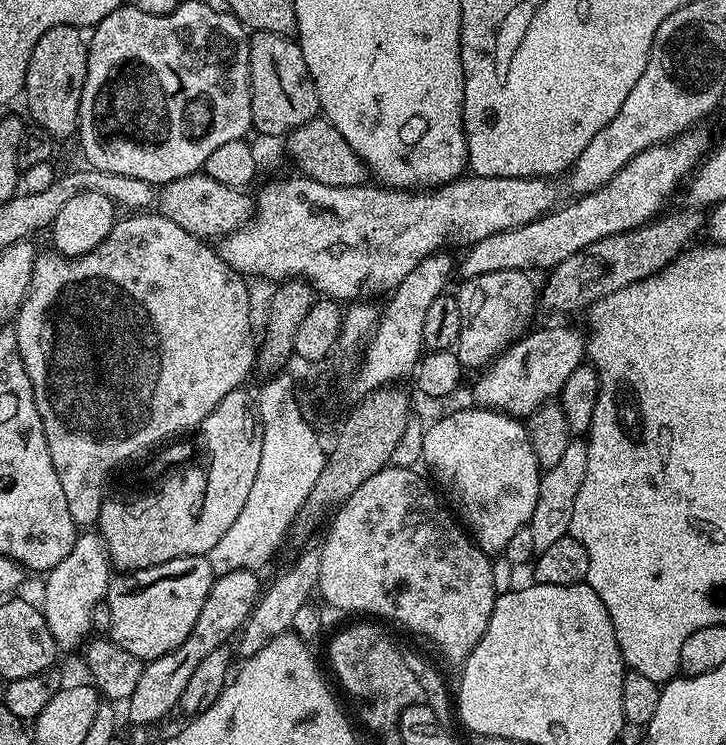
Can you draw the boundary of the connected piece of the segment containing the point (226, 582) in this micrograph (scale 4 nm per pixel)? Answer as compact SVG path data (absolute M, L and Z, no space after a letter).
M234 570L225 576L217 576L213 579L210 594L206 596L206 606L202 606L202 614L198 614L198 622L194 624L194 630L182 646L170 650L170 654L159 656L145 663L142 670L142 679L134 694L126 701L128 708L128 720L132 724L156 724L164 720L173 711L177 711L182 690L190 683L190 677L198 662L202 662L213 650L225 647L228 639L235 637L248 621L248 615L253 612L257 600L262 595L262 584L255 571Z

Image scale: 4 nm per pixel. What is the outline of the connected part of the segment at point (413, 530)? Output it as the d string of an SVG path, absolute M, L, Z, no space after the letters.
M389 466L378 470L378 474L366 478L366 482L362 482L362 486L358 486L358 490L354 490L354 494L350 494L350 498L346 498L346 502L335 509L328 537L318 550L318 596L340 612L365 612L368 618L381 616L384 620L393 620L425 636L430 643L436 644L437 650L450 663L460 666L474 646L478 646L482 634L486 634L486 626L490 626L490 614L497 598L493 561L489 553L472 541L472 537L442 503L433 485L427 479L424 481L418 472L415 467Z

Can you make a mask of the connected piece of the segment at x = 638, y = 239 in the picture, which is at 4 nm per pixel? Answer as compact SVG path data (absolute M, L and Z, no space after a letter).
M687 211L678 212L674 216L661 215L643 224L641 228L602 238L578 250L578 254L570 254L566 262L547 273L548 281L544 288L542 284L542 291L538 296L539 307L548 312L576 312L579 308L587 310L595 301L620 292L632 284L640 284L657 272L664 271L673 261L681 259L682 253L689 247L687 244L699 232L701 235L705 227L705 217L699 211Z

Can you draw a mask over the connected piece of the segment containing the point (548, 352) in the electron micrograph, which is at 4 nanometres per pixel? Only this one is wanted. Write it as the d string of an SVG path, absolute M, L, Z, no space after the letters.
M540 328L529 331L514 344L509 344L491 364L479 373L476 385L472 388L472 396L481 408L489 408L492 412L505 412L513 418L526 418L538 406L549 403L559 397L562 386L576 368L586 360L586 336L576 328Z

